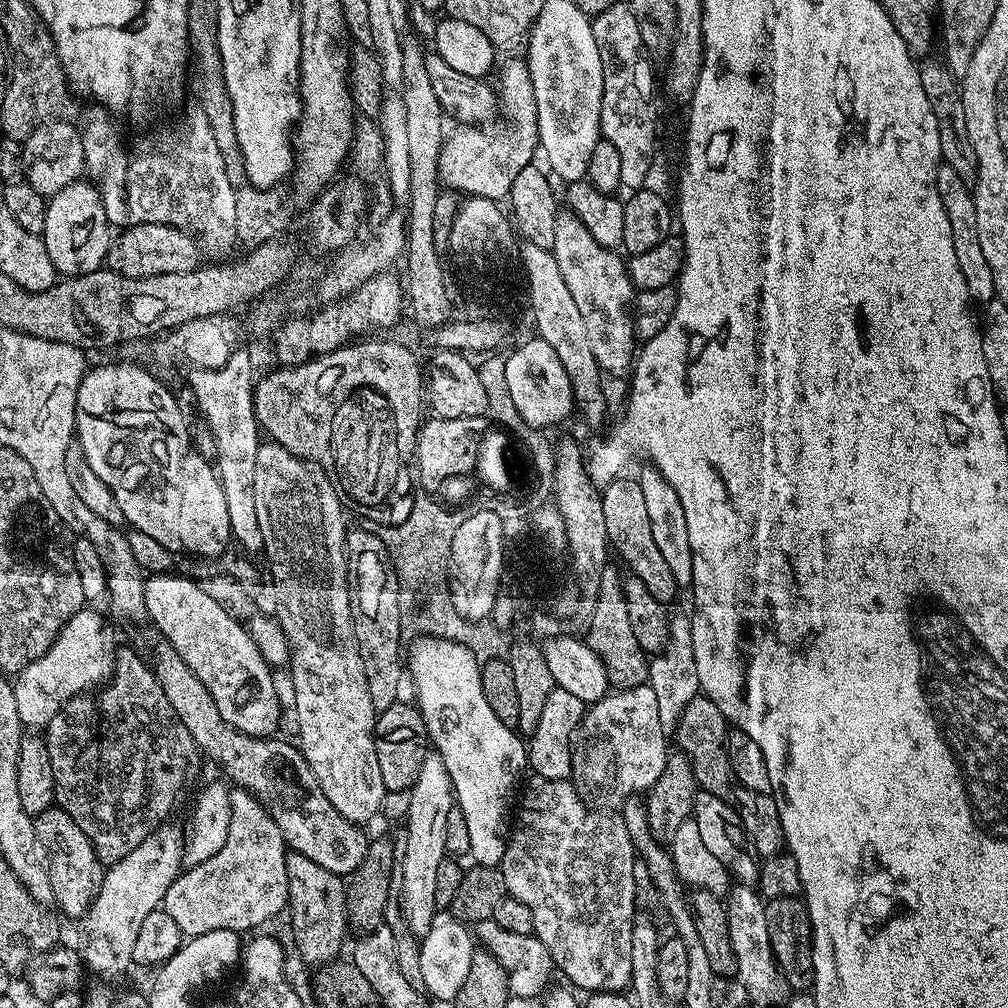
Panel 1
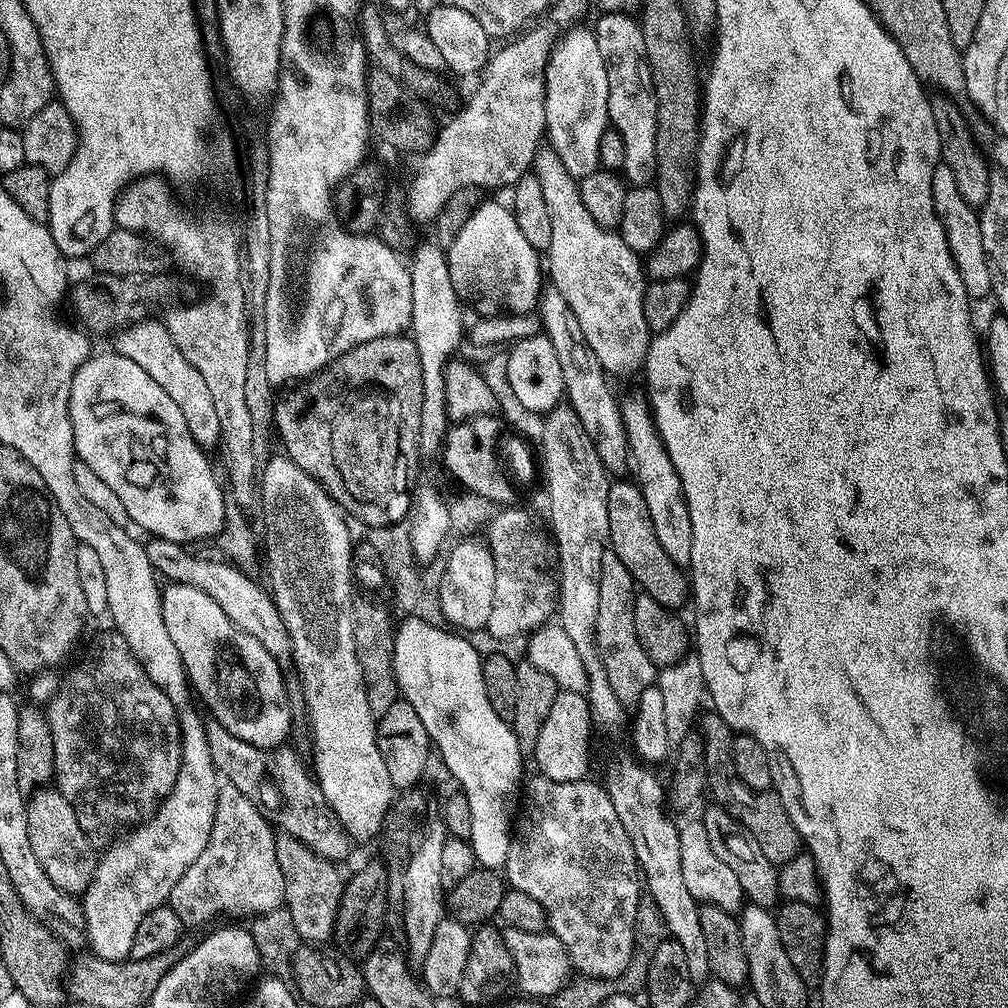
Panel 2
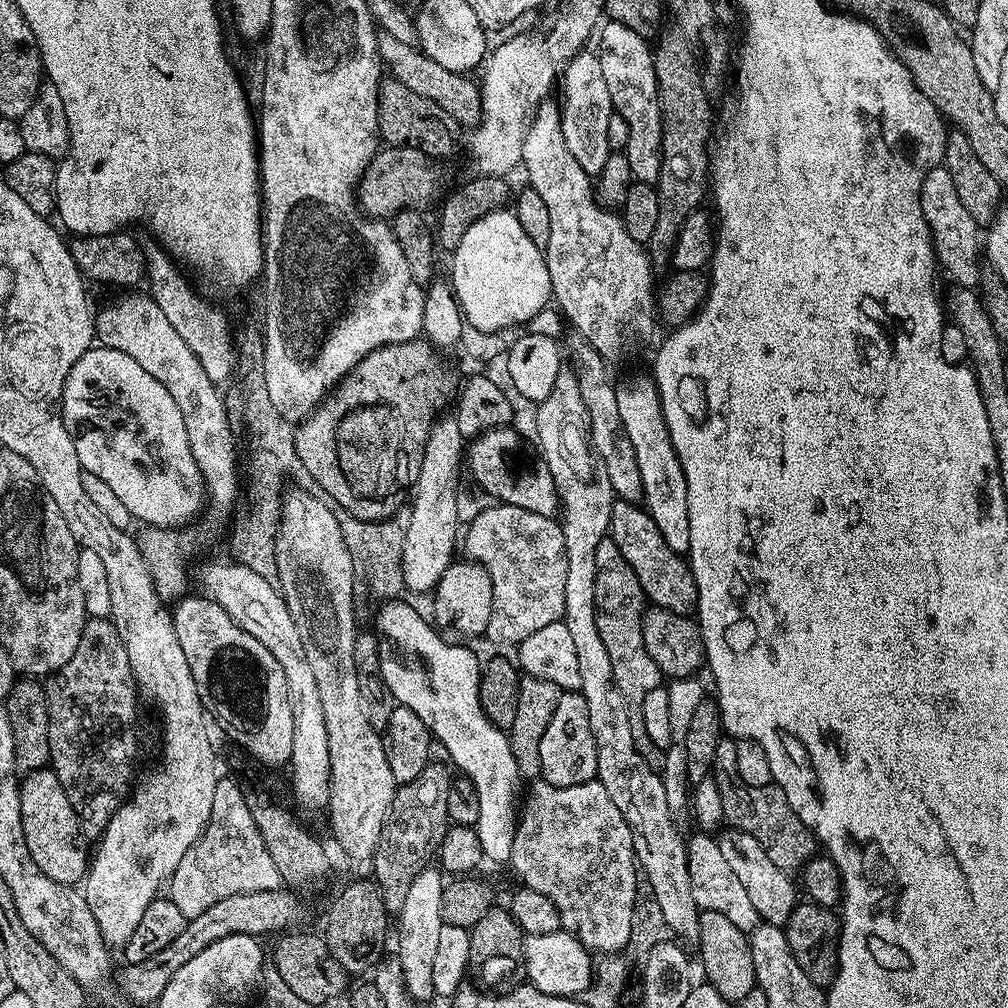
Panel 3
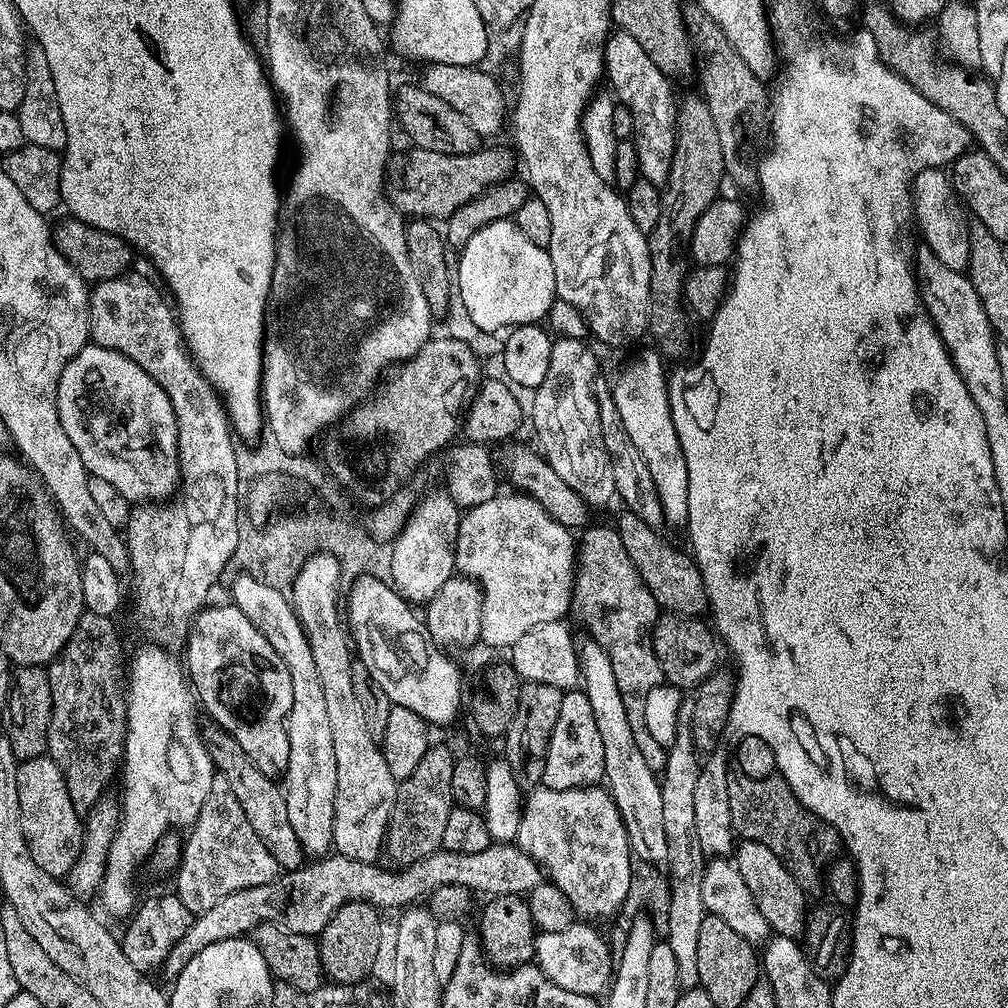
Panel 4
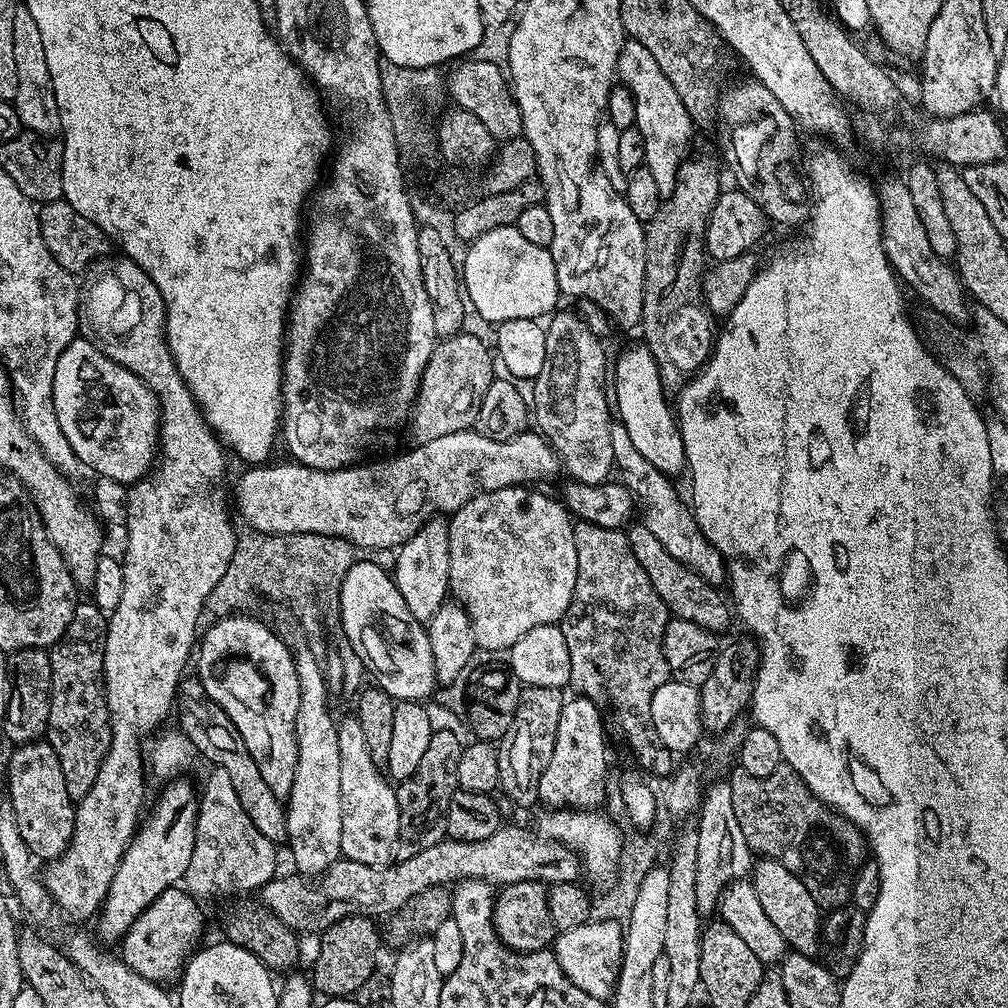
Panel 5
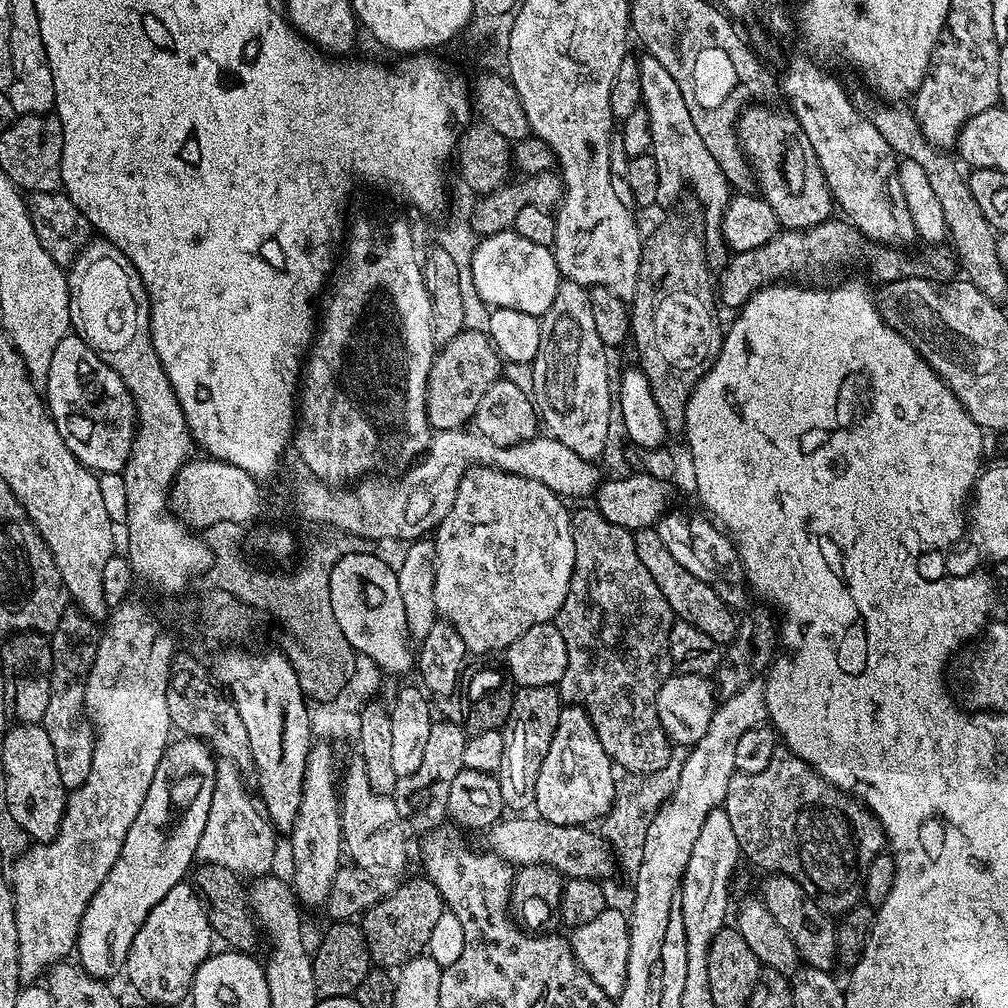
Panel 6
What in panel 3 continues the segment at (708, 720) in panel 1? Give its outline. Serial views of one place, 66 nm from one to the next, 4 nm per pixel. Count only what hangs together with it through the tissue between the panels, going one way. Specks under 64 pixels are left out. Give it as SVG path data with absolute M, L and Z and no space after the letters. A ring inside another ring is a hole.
M729 778L729 780L721 779L719 785L725 821L731 827L758 838L758 842L762 842L762 846L768 850L770 862L774 862L774 866L792 874L795 873L795 868L796 871L803 869L812 859L814 837L800 821L798 814L794 814L790 802L786 802L786 794L776 787L775 783L767 784L763 790L757 791L756 801L753 804L753 793L744 784Z

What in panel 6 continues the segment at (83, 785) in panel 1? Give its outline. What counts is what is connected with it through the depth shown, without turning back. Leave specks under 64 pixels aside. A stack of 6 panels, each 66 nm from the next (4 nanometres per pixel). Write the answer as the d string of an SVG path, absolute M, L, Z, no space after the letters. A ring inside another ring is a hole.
M70 606L64 611L58 626L50 634L52 642L50 702L46 706L42 723L46 734L50 734L50 743L54 746L54 758L58 762L58 774L62 777L62 786L65 790L82 786L82 782L86 782L86 778L90 776L94 762L96 734L92 731L92 722L84 710L84 699L88 675L94 666L101 635L97 621L75 606Z

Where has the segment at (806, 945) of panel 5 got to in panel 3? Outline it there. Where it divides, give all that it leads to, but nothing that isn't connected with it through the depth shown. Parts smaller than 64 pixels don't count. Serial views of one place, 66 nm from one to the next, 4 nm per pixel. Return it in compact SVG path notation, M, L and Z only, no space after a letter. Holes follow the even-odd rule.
M728 826L716 836L716 841L725 861L734 870L735 876L742 881L746 895L750 898L754 910L758 910L761 921L765 924L781 926L785 924L798 903L798 897L796 897L798 888L797 885L796 888L792 885L793 877L778 866L774 866L774 862L770 862L768 850L762 846L762 842L758 842L758 838L750 834Z

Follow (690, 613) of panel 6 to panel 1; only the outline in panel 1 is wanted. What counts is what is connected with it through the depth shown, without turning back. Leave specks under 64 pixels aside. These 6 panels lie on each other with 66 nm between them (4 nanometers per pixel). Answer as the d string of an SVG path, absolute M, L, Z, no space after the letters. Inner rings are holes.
M617 478L603 485L600 501L602 502L602 515L606 517L606 534L611 551L620 555L622 563L628 567L631 575L642 578L642 586L650 590L650 594L665 606L671 605L671 600L678 595L676 579L670 574L670 566L662 558L660 541L657 529L650 522L646 510L646 498L642 494L639 479L624 480Z

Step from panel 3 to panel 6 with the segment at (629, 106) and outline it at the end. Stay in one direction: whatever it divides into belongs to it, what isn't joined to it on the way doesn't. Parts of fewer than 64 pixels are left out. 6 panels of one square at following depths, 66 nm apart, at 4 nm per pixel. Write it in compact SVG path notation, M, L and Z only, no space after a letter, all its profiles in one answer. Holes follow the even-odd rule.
M644 54L639 57L638 71L640 73L640 95L642 106L648 115L650 138L652 139L651 156L658 166L658 201L661 205L668 204L680 196L683 188L692 188L698 203L704 207L704 224L702 235L707 251L713 257L726 252L724 238L720 234L720 223L730 199L730 185L726 174L718 170L718 162L710 150L706 150L698 130L694 130L694 121L690 119L690 110L686 110L686 102L678 91L678 82L670 78L658 62L658 58Z

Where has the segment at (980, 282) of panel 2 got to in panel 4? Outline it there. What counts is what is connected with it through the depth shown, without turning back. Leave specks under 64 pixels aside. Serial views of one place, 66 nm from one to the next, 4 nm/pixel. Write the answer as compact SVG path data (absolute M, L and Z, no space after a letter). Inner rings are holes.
M927 168L914 178L912 183L912 211L915 227L920 227L924 235L923 243L934 250L934 258L950 266L950 270L964 272L970 258L971 238L969 225L964 224L960 212L956 209L958 197L952 187L949 173L944 168Z

